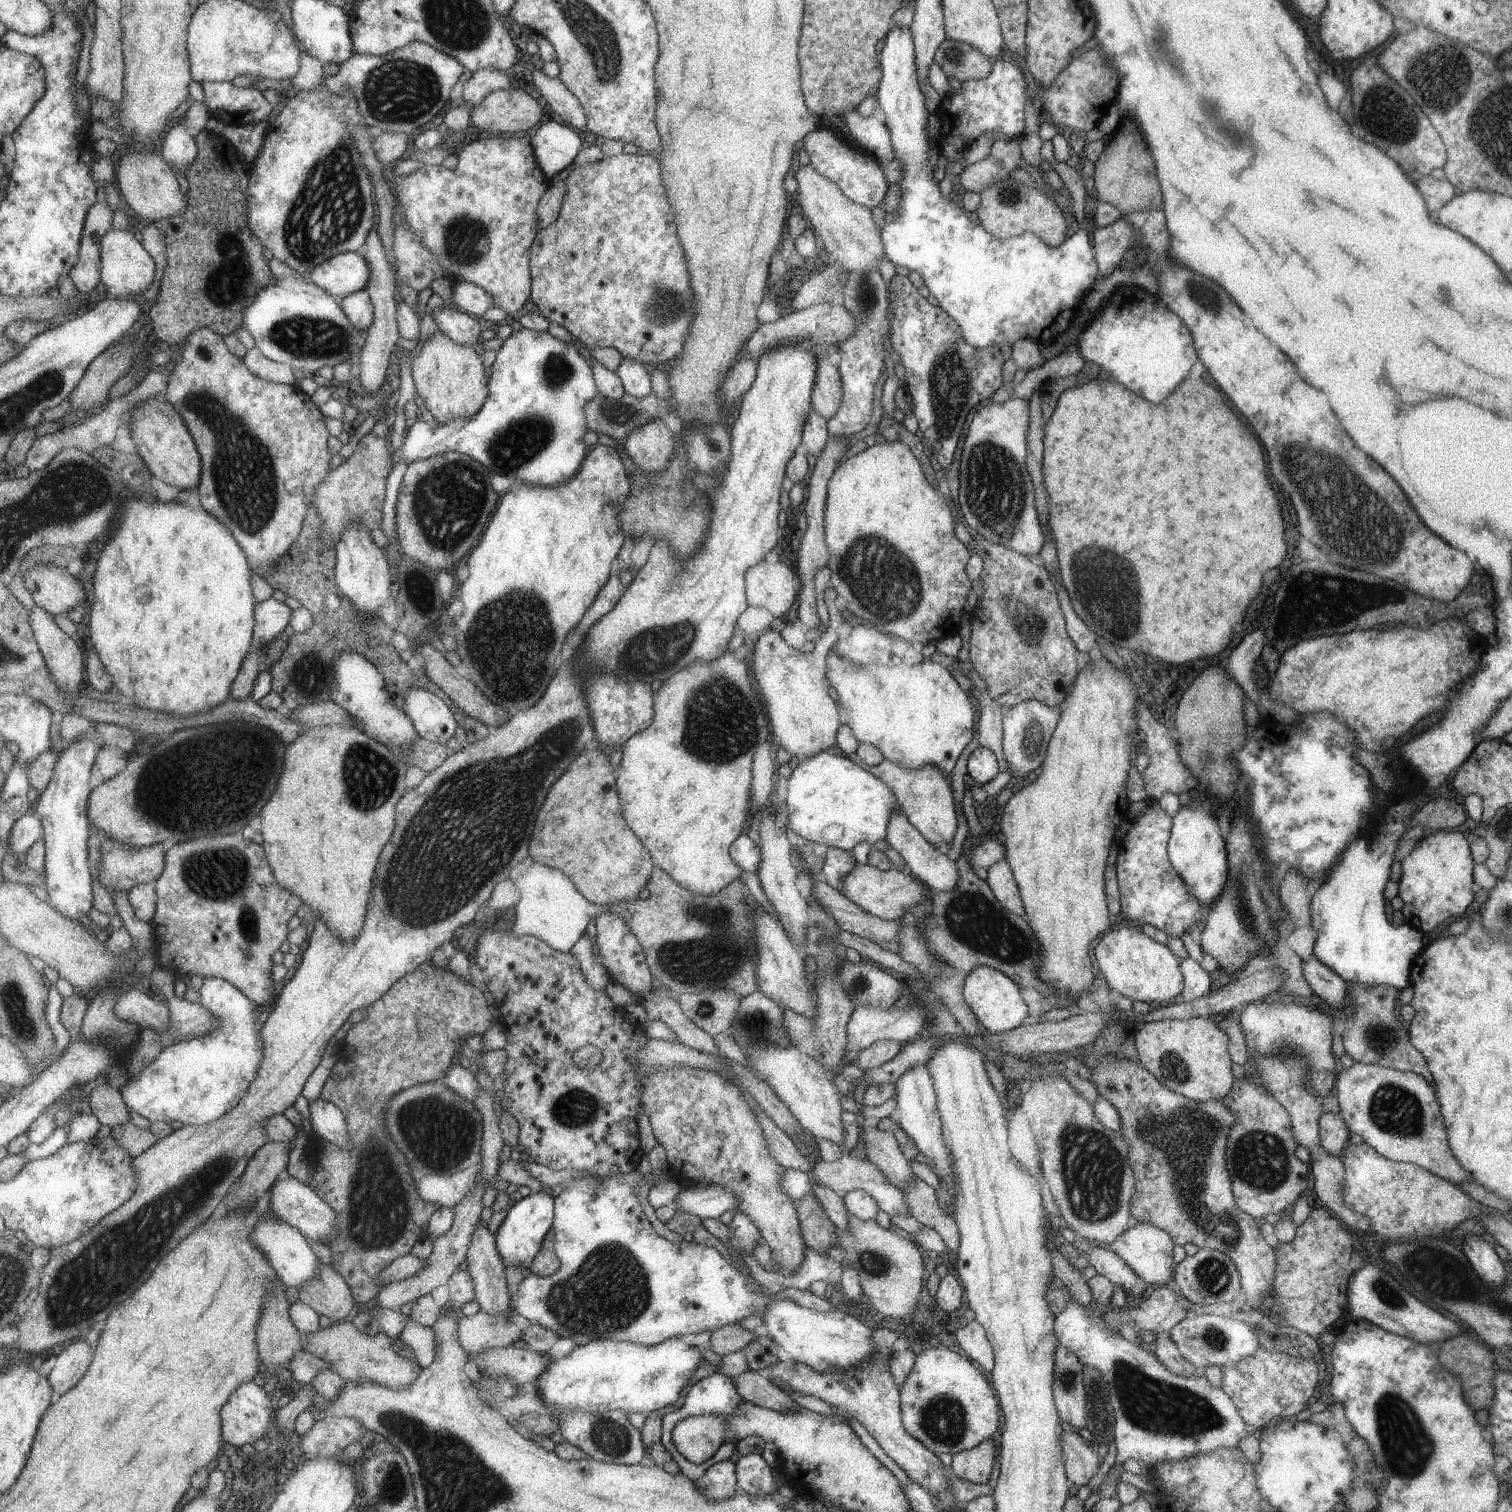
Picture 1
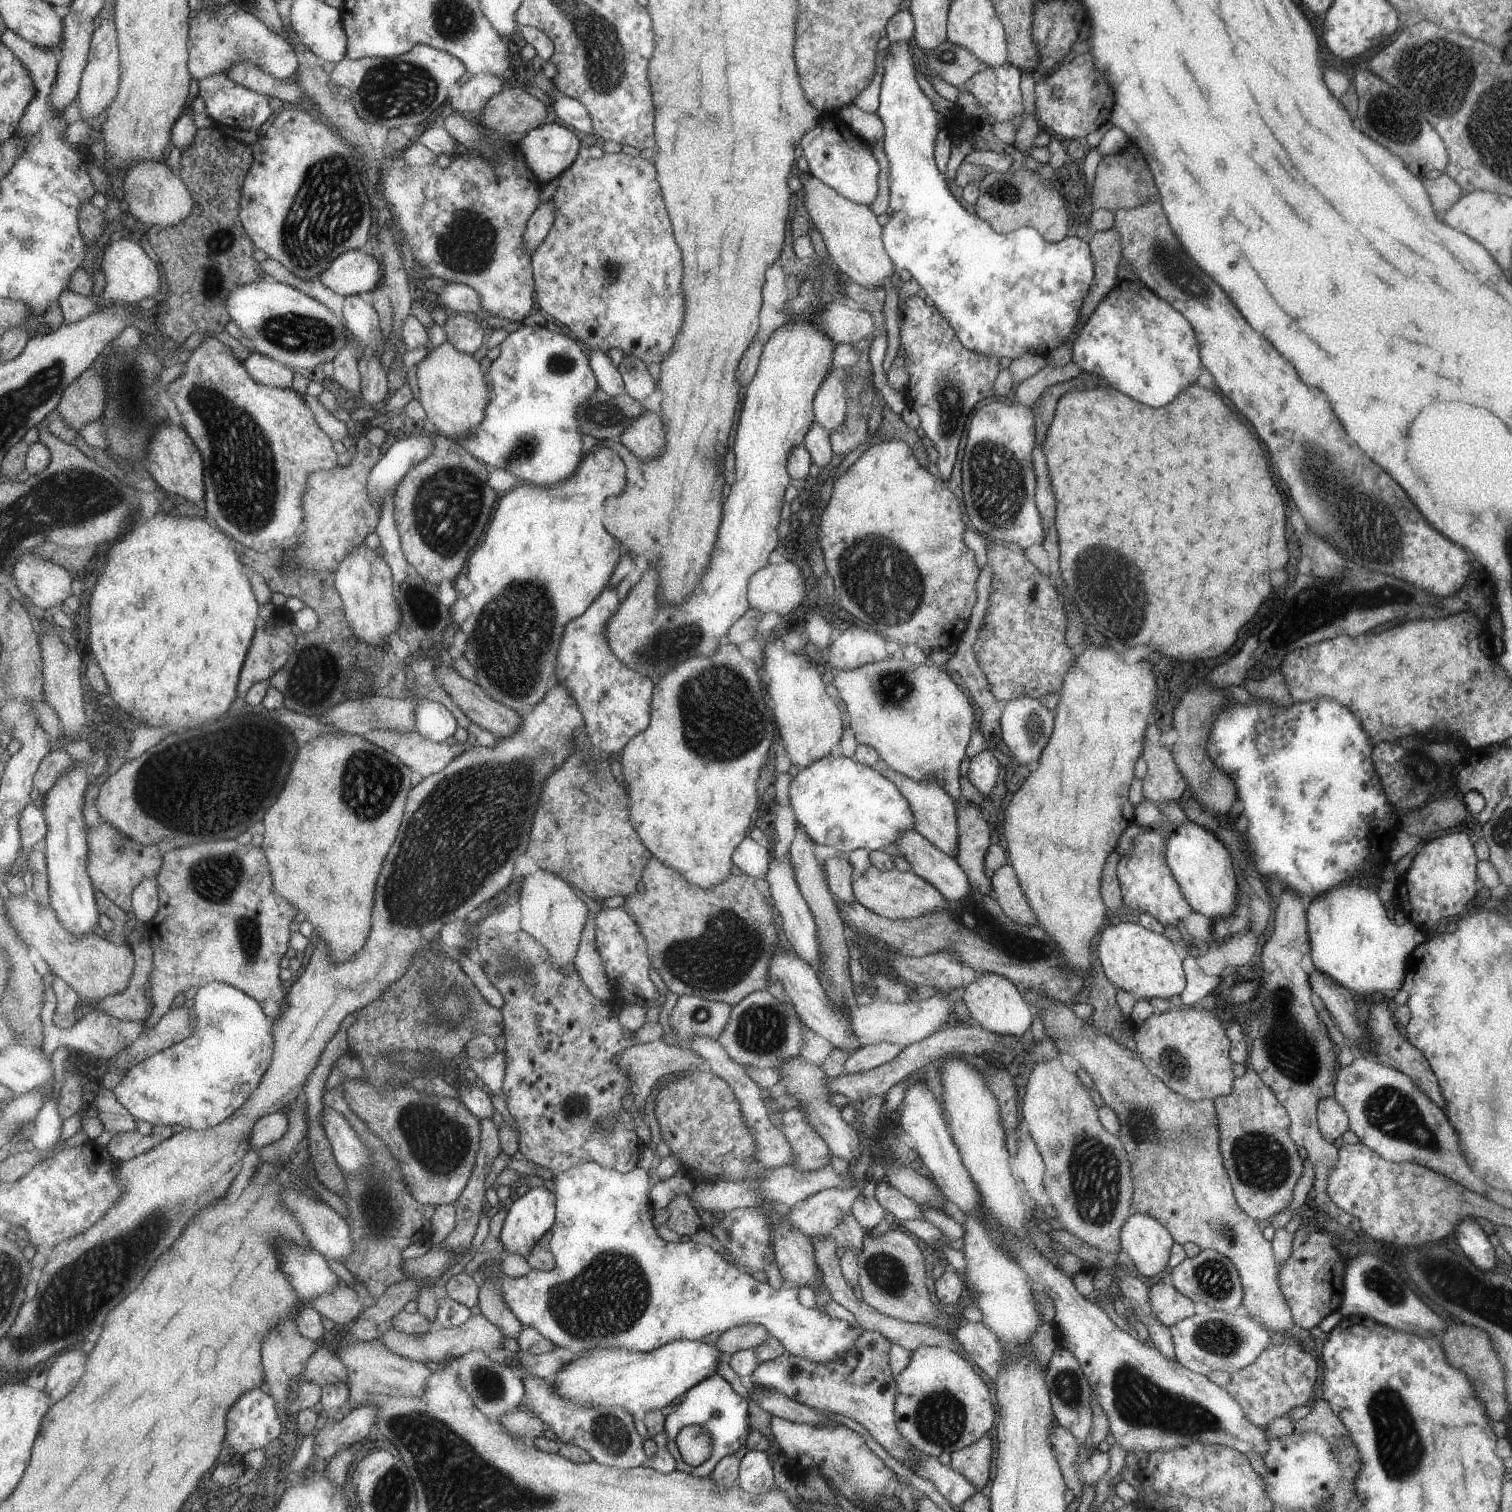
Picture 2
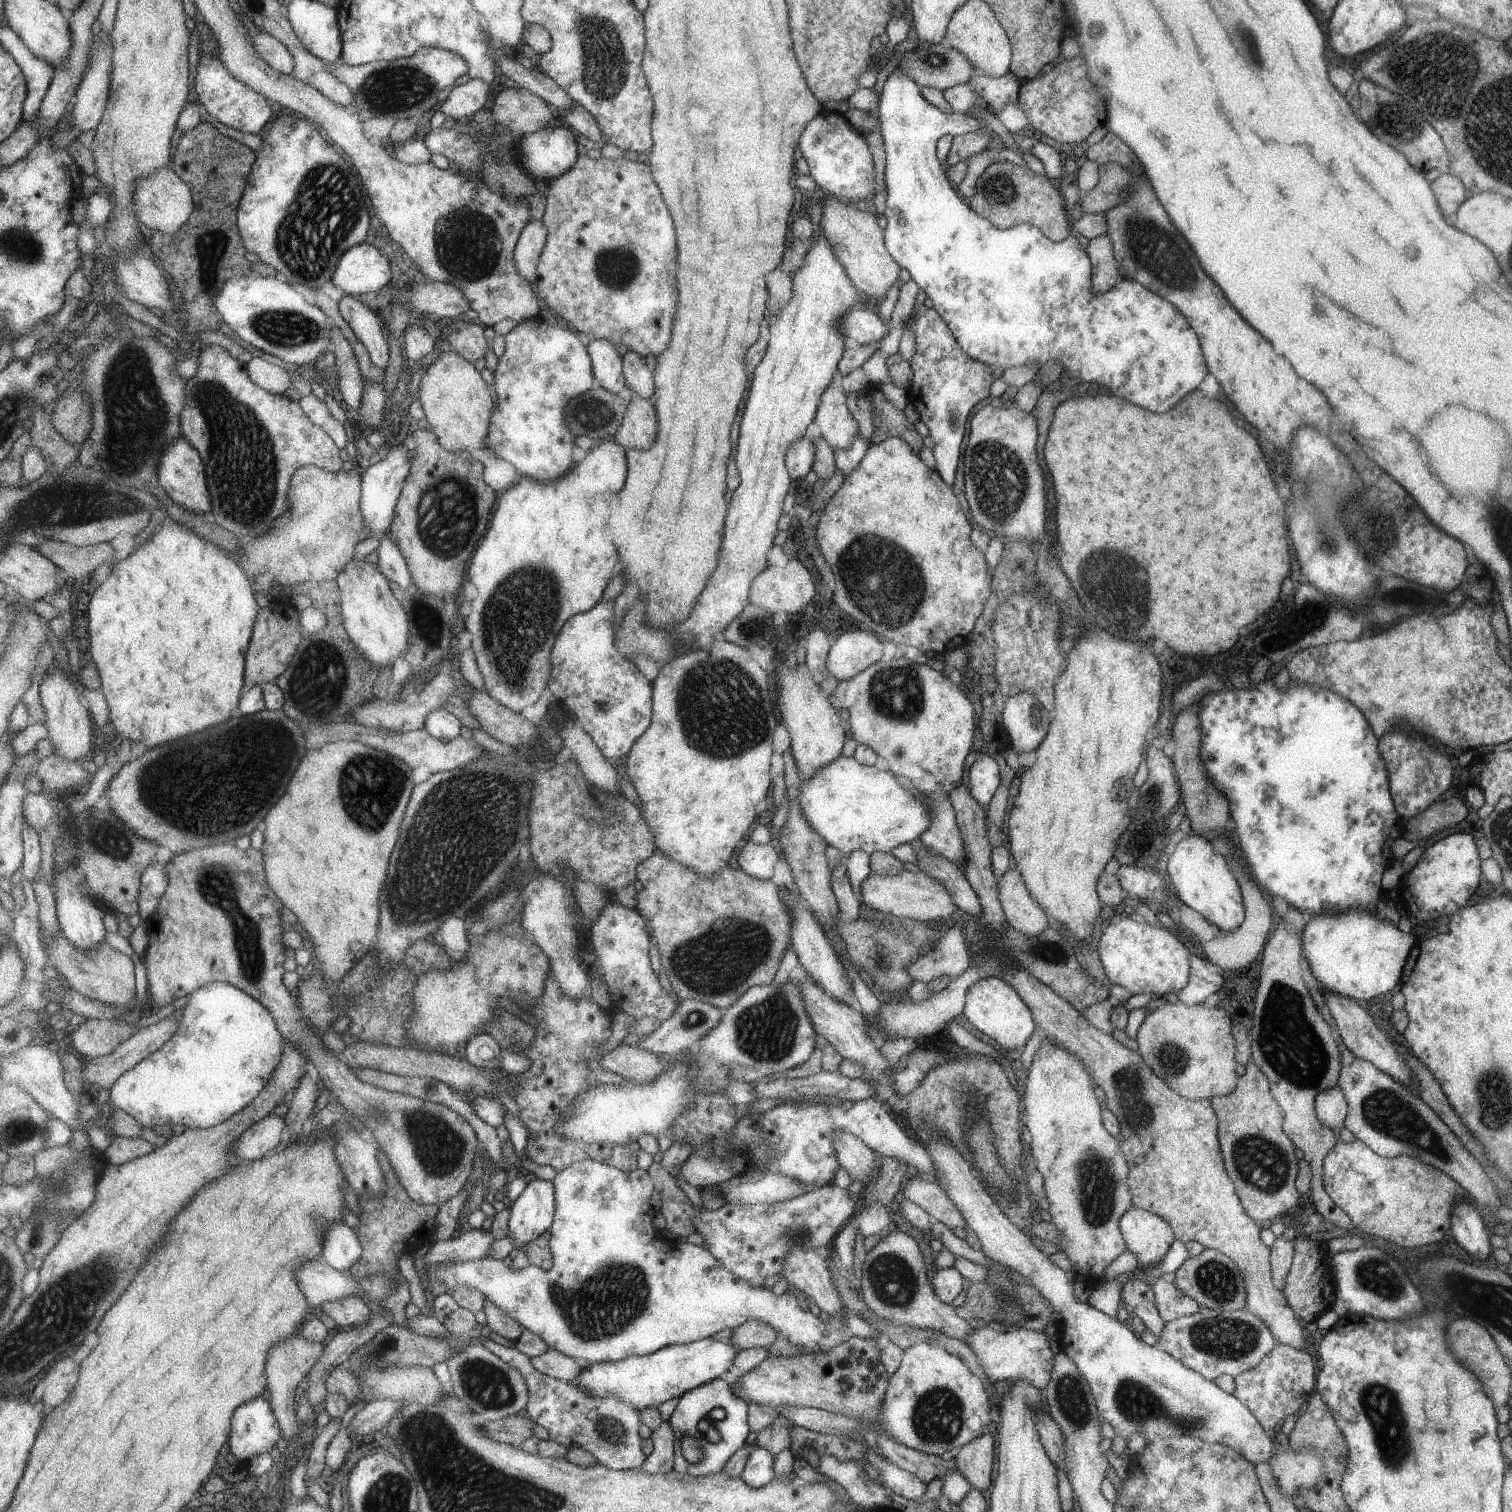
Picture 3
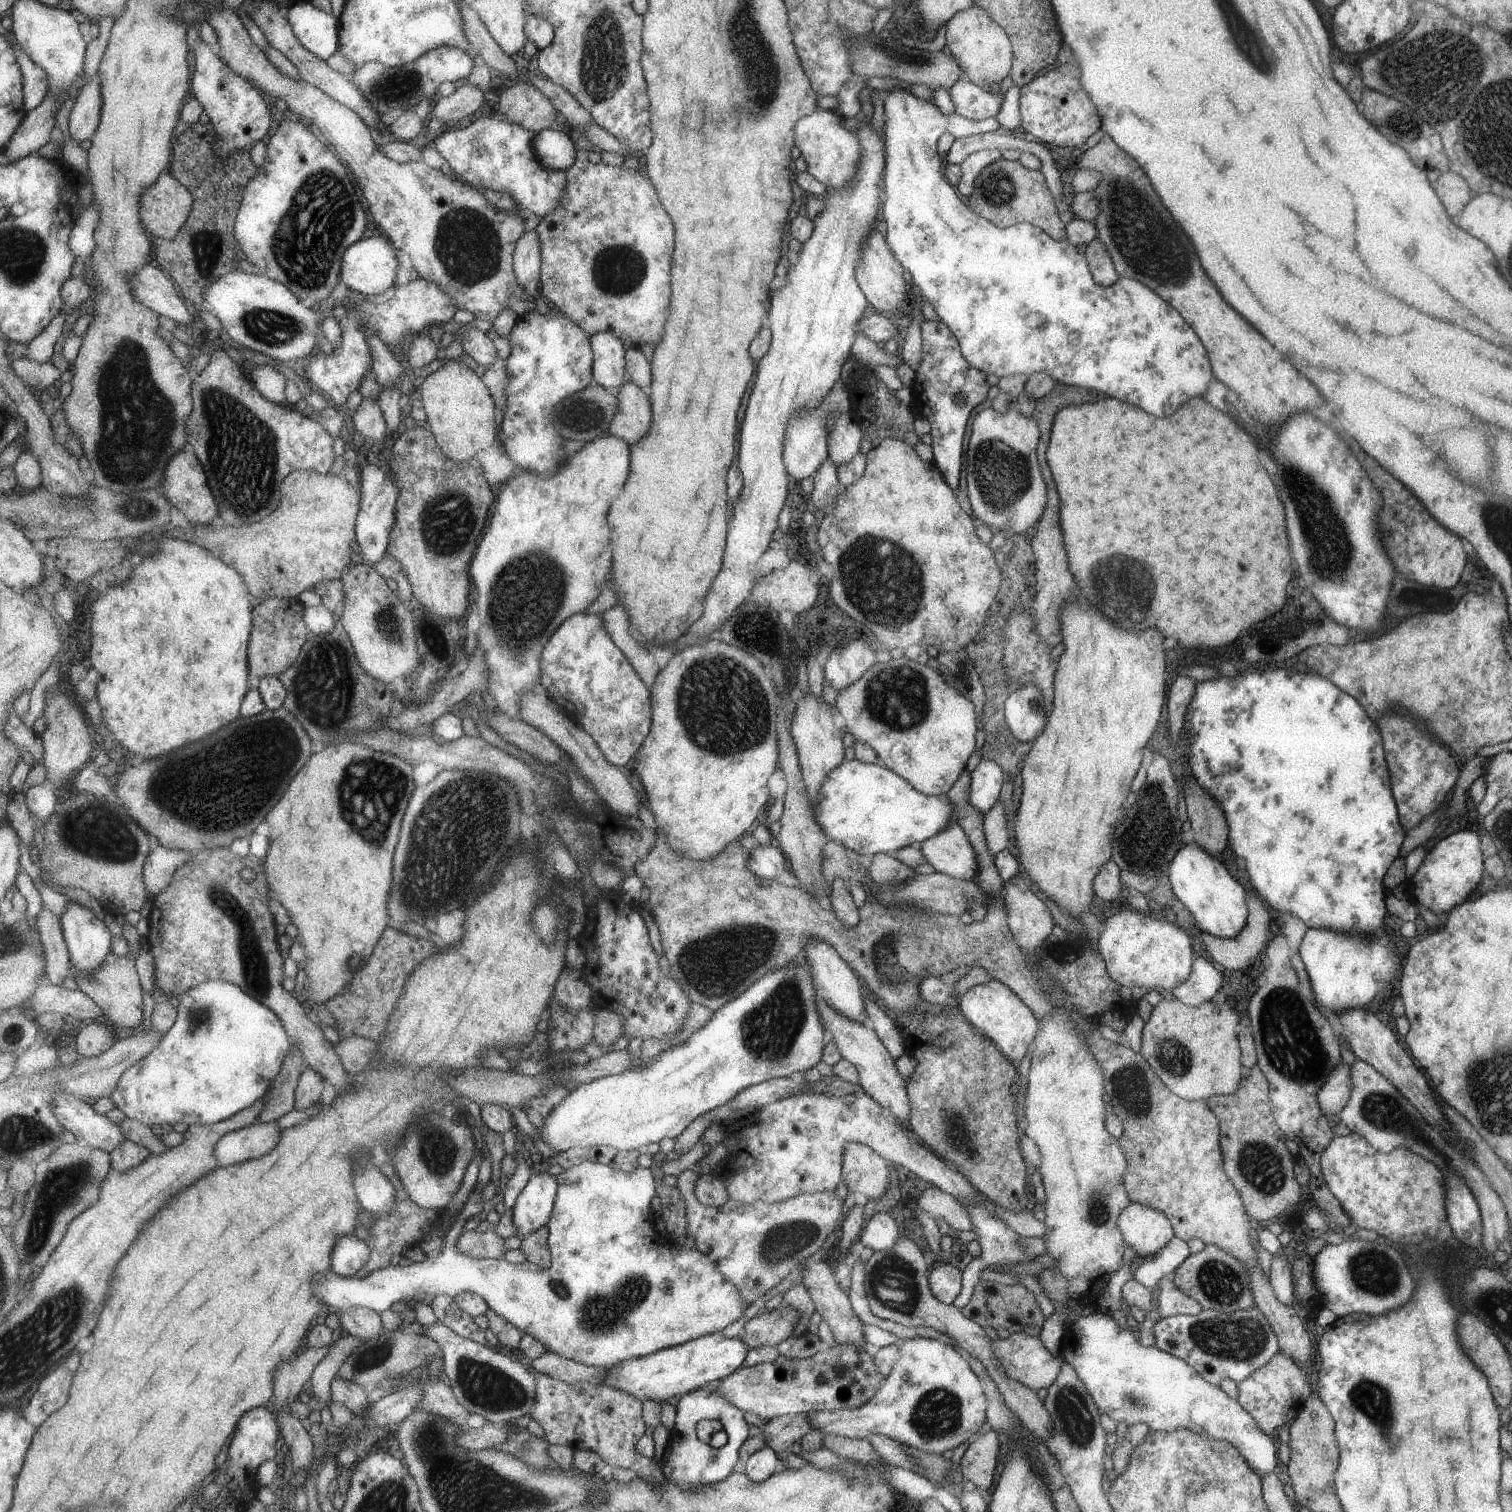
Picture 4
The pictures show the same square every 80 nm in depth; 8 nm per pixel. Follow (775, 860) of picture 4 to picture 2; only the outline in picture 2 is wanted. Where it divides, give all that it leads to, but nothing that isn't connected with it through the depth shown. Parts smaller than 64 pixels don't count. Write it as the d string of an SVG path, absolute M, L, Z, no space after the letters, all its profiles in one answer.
M745 837L731 853L731 860L737 866L739 872L747 876L762 877L769 864L769 848L766 843L755 842L750 837Z

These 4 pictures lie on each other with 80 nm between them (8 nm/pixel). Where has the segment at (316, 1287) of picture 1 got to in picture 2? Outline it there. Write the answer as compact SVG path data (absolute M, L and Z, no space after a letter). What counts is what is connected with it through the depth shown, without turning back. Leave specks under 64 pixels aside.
M343 1282L331 1292L314 1298L310 1305L335 1324L349 1324L353 1318L362 1314L368 1302L362 1292L349 1288Z

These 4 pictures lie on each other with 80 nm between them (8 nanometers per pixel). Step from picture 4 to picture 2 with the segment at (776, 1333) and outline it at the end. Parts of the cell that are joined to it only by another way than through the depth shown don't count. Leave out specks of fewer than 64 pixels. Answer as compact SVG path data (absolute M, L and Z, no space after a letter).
M745 1323L728 1328L727 1331L720 1333L715 1344L721 1354L732 1354L743 1349L752 1349L767 1336L768 1332L764 1326Z

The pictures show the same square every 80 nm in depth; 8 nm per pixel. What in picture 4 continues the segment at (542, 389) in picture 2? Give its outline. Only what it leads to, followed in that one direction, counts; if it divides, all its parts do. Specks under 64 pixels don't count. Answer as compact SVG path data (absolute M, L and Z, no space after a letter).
M551 307L549 316L537 310L521 312L508 339L511 352L506 368L511 378L499 442L519 469L553 474L568 458L561 448L564 438L554 423L554 413L563 399L595 383L592 339L581 325L555 307Z

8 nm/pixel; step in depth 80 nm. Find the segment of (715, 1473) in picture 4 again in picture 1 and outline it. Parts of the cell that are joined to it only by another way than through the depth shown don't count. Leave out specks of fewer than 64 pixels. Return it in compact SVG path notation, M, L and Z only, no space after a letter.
M713 1373L712 1375L700 1377L700 1379L695 1383L686 1394L682 1401L679 1403L679 1407L673 1412L666 1414L663 1419L663 1432L662 1432L662 1443L667 1447L667 1450L673 1455L674 1460L677 1462L681 1472L692 1478L697 1482L705 1472L709 1470L715 1463L726 1461L734 1453L734 1442L735 1441L725 1441L721 1443L721 1448L717 1451L717 1454L701 1464L692 1463L687 1460L674 1443L673 1435L674 1428L683 1419L687 1419L691 1415L708 1415L711 1413L717 1413L722 1420L725 1419L728 1422L728 1418L732 1415L733 1411L737 1411L740 1406L741 1398L739 1393L736 1391L736 1386L732 1383L730 1377L722 1375L721 1373Z

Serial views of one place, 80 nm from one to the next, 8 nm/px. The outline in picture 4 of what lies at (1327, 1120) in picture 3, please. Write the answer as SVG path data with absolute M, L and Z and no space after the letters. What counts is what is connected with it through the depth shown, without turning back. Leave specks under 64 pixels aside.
M1340 1063L1330 1073L1328 1080L1316 1096L1317 1104L1320 1105L1325 1118L1332 1122L1337 1120L1337 1115L1348 1102L1350 1092L1350 1067Z

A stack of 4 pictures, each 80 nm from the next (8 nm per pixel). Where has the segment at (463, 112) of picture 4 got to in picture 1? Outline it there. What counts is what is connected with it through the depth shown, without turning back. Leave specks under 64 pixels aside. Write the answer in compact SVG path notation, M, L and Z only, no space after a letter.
M485 67L475 71L463 85L463 102L466 101L470 107L475 108L488 94L511 89L513 84L508 73L495 67Z

